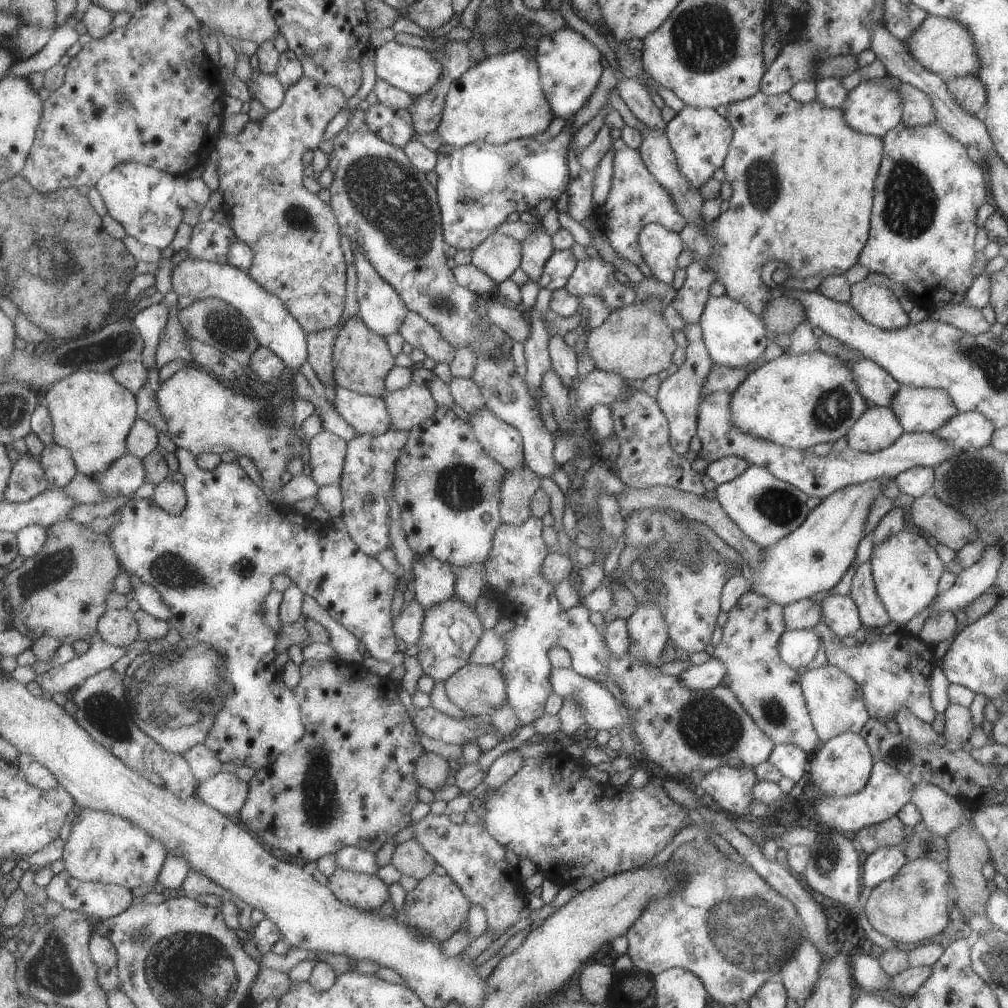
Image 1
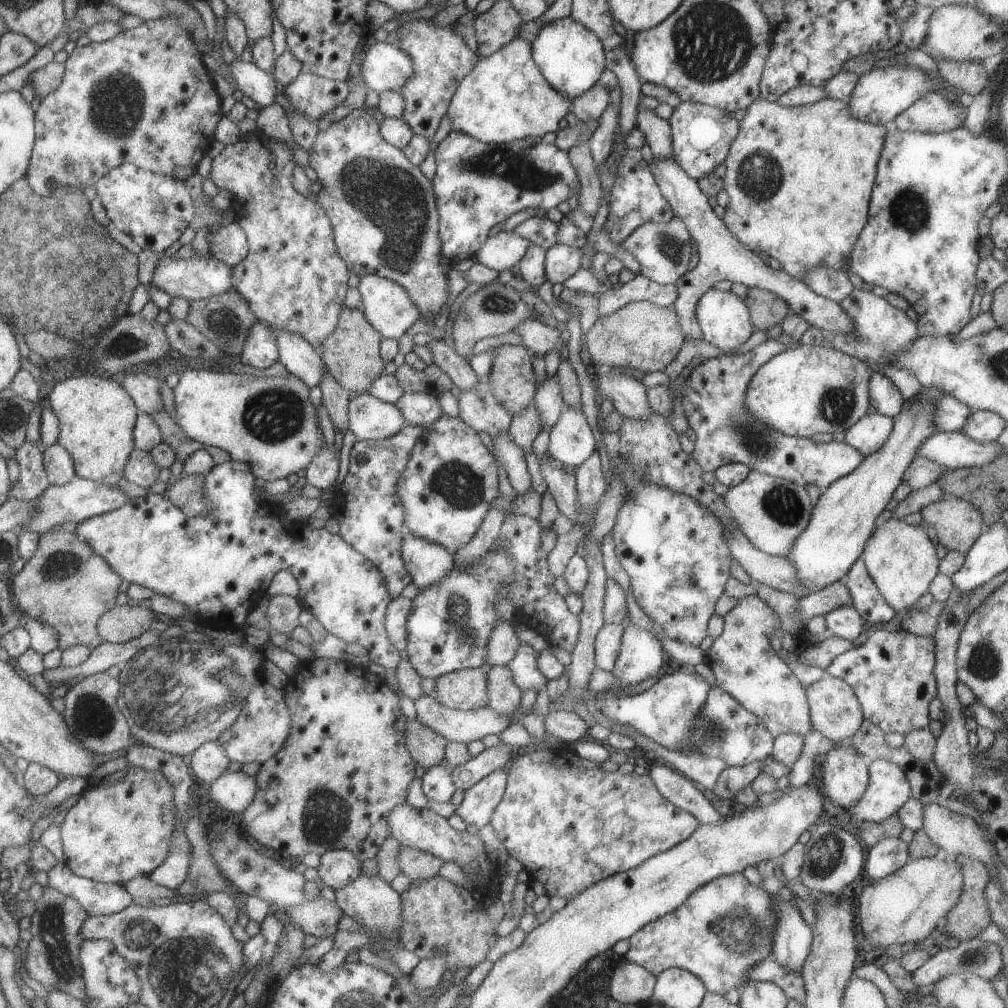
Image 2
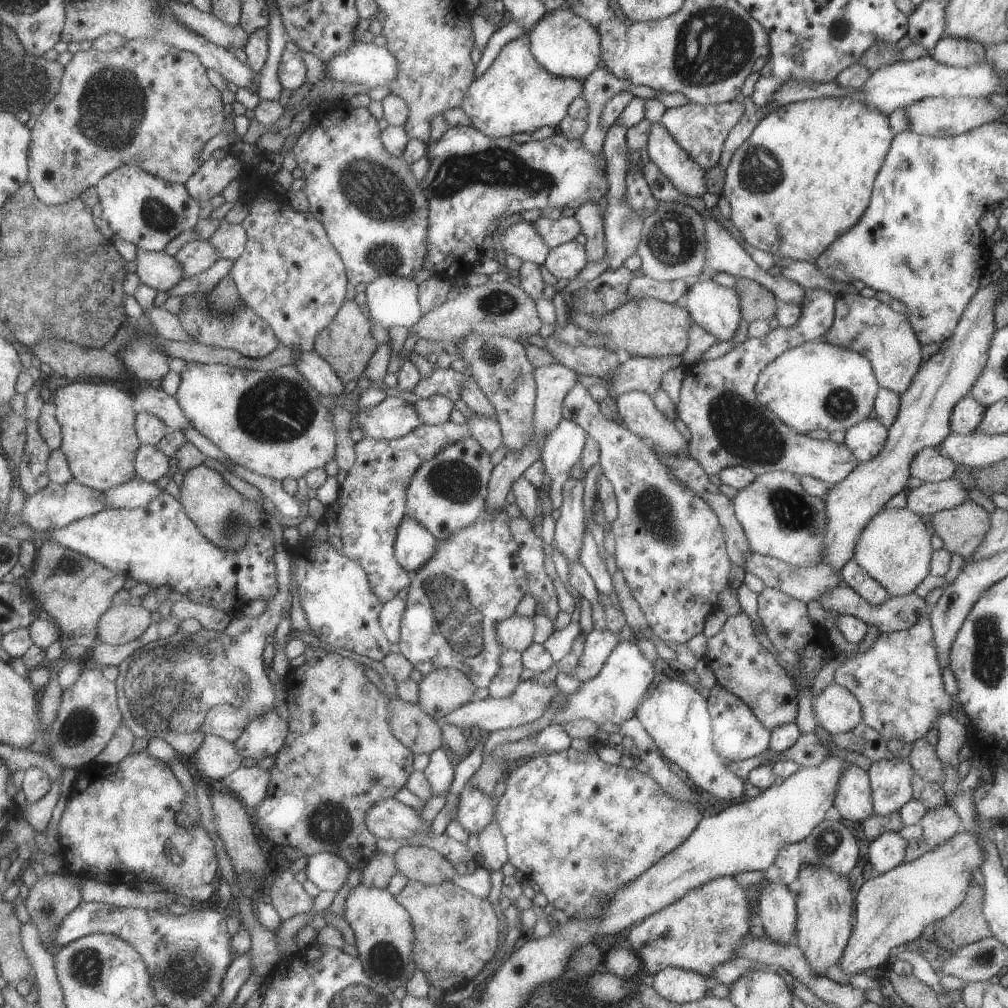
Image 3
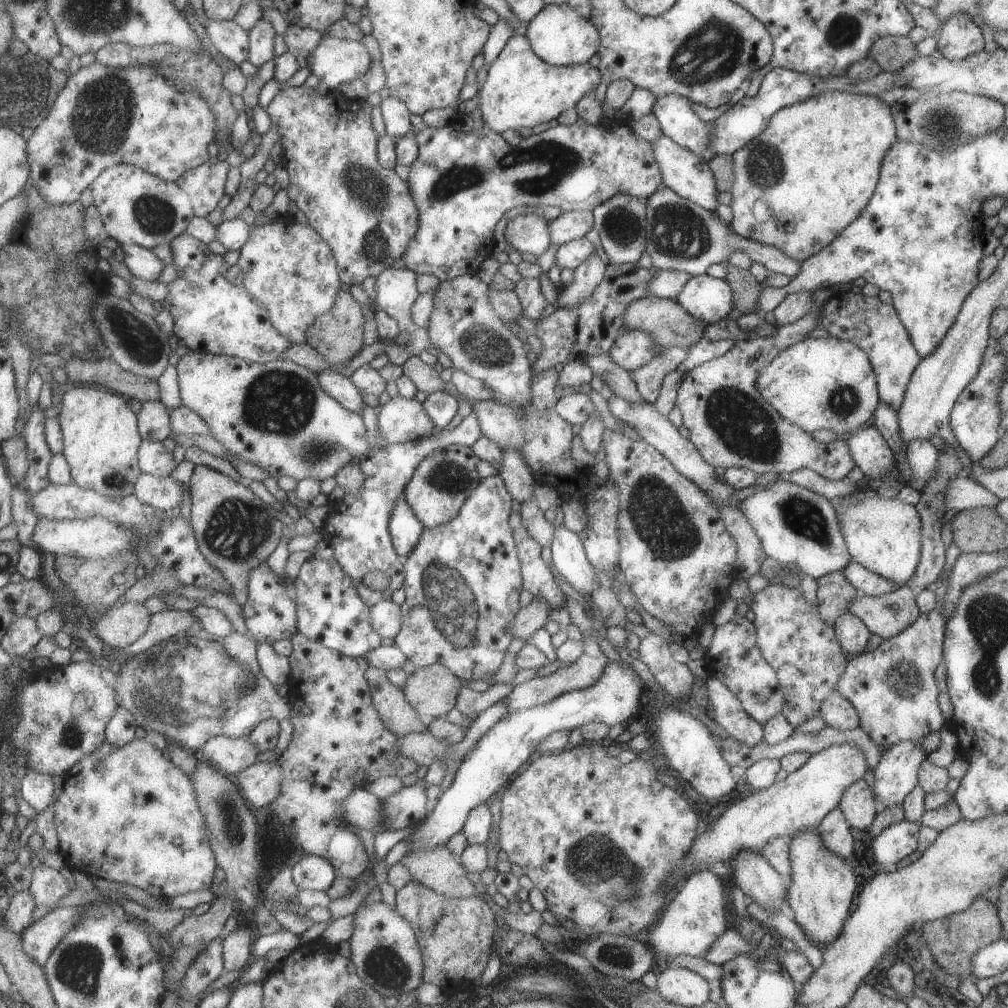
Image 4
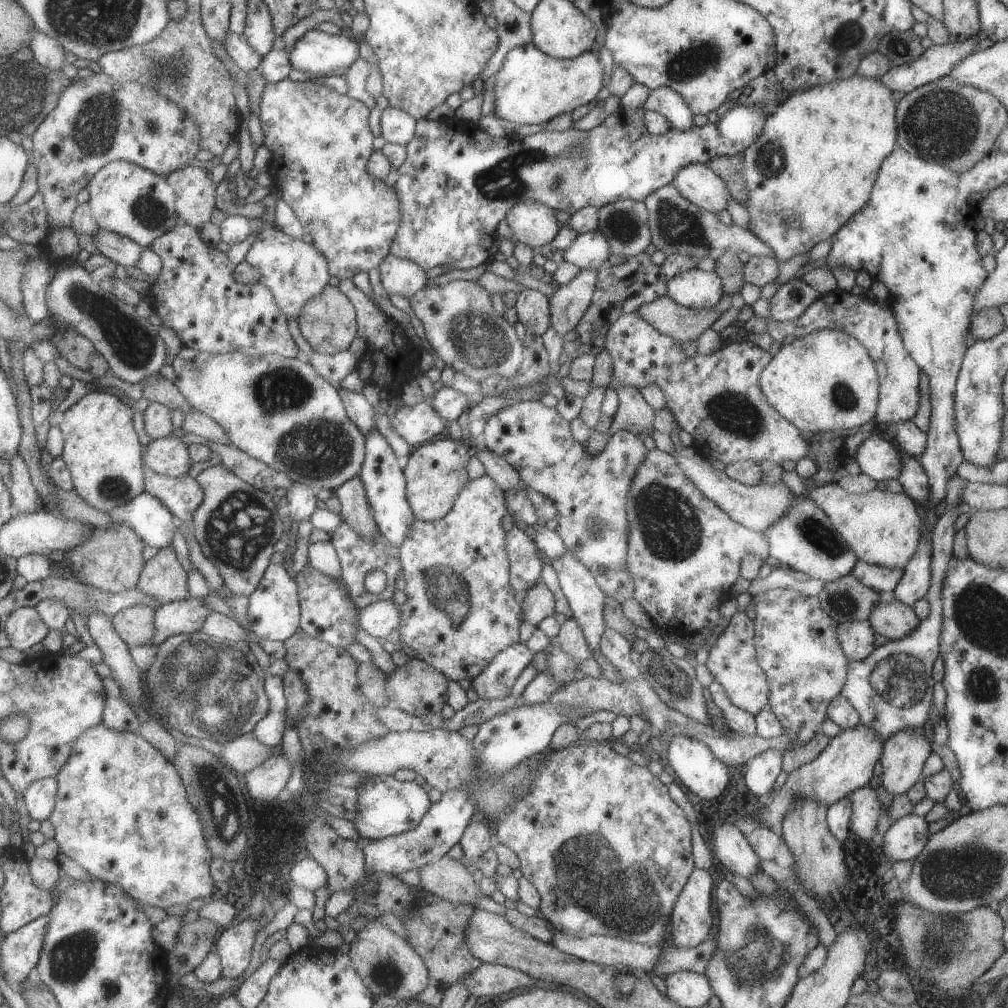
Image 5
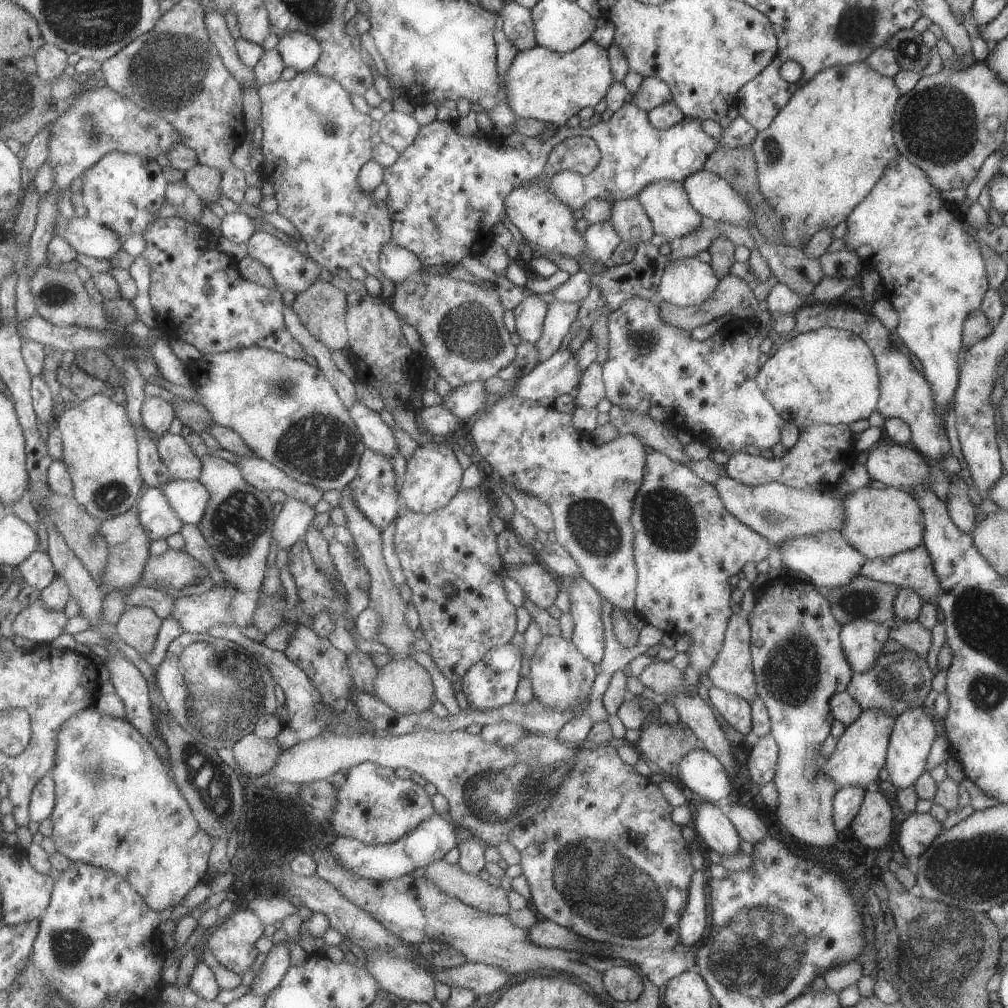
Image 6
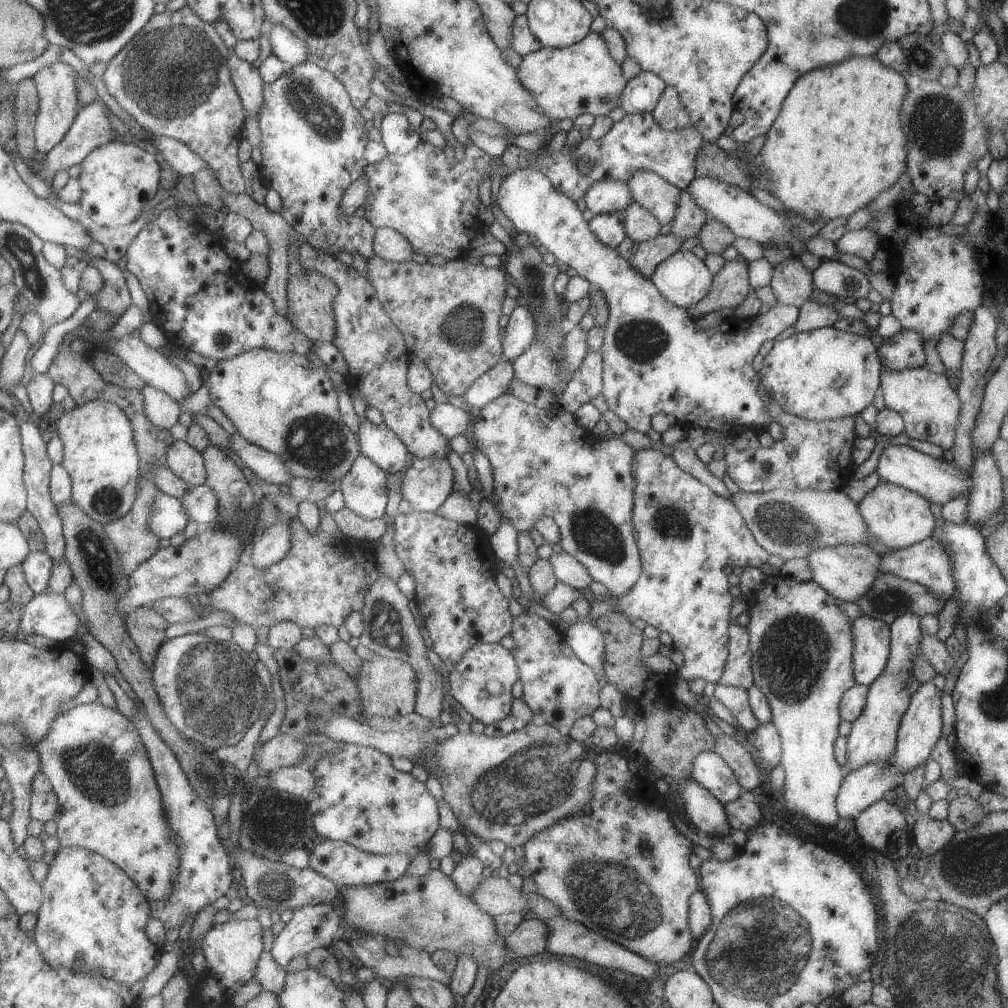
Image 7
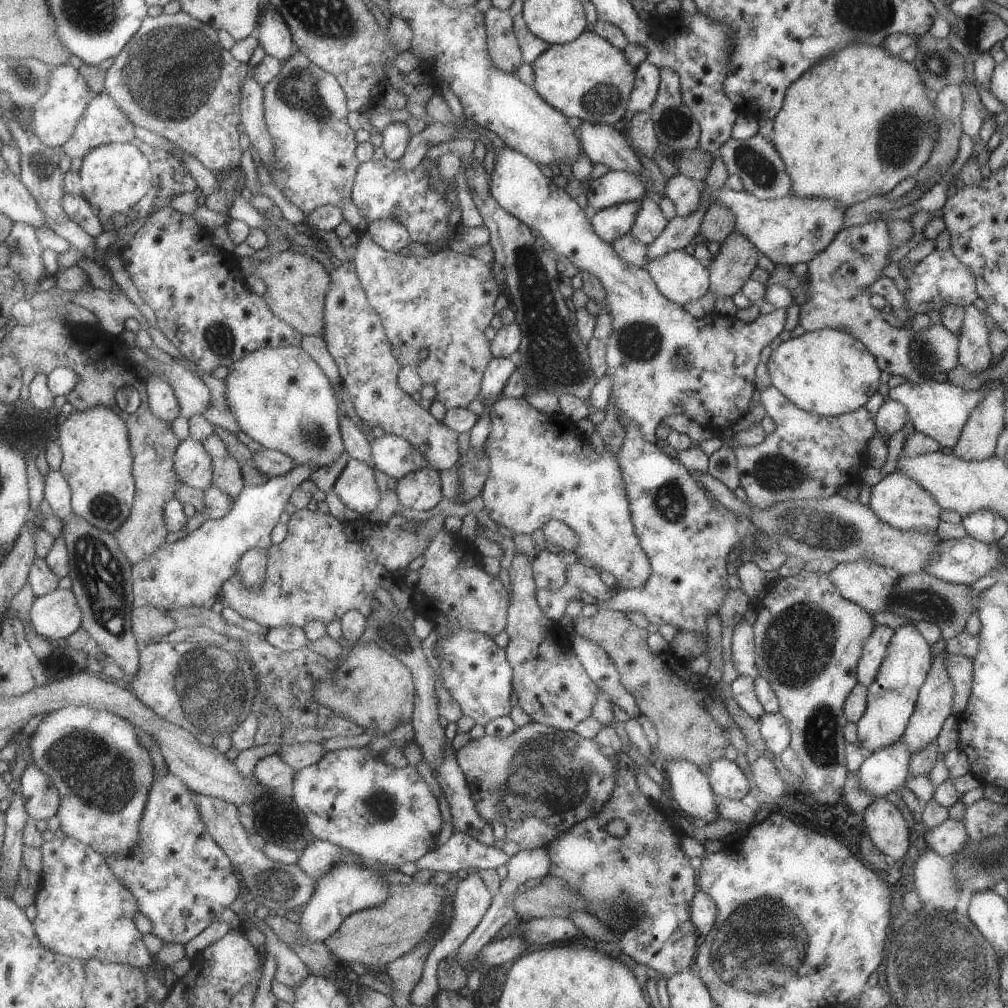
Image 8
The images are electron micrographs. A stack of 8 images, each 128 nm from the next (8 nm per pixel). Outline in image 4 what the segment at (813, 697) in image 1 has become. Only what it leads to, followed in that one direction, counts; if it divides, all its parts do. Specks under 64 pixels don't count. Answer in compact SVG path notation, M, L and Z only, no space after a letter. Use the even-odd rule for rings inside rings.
M833 691L821 703L819 716L827 724L837 730L859 728L858 714L853 705L837 691Z

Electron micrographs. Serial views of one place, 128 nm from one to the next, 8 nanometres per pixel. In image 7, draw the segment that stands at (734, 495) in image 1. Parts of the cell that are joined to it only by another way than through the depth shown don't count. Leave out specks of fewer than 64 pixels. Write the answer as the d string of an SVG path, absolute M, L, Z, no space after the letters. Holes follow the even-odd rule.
M837 544L815 548L809 550L809 556L805 556L805 560L811 572L811 580L835 599L843 602L853 603L859 596L863 596L880 574L877 570L879 555L863 544Z

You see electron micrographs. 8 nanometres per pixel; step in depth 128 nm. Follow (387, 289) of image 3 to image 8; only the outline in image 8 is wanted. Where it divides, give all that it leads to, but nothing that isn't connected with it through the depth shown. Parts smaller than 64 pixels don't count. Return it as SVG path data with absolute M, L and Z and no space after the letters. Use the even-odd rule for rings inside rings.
M375 220L370 224L368 234L375 243L393 253L407 247L411 242L409 230L397 220Z

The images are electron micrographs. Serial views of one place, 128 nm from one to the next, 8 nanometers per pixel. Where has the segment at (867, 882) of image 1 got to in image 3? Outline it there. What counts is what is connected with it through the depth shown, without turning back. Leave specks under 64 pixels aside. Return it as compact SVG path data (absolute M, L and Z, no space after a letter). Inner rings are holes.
M897 831L882 832L869 844L869 862L871 868L878 874L892 869L903 862L906 853L907 841Z

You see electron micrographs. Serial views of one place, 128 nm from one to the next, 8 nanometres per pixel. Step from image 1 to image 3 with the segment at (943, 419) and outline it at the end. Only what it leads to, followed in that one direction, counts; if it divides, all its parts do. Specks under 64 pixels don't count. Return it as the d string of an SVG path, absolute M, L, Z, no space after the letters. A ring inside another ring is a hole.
M971 396L958 400L951 411L949 428L958 435L978 432L977 428L985 409L985 405L978 403Z

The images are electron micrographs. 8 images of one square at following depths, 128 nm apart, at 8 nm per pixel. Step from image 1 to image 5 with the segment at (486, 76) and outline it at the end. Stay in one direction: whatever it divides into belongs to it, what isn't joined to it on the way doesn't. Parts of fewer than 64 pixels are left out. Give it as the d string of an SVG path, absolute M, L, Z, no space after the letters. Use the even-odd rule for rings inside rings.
M534 42L507 54L503 68L496 75L495 114L498 118L520 124L543 124L557 115L571 113L597 98L603 86L601 58L592 48L575 58L560 59L543 52Z

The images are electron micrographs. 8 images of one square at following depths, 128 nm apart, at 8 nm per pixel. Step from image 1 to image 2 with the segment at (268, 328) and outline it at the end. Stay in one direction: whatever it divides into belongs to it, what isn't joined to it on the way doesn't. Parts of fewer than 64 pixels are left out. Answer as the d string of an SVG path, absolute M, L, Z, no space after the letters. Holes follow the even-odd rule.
M165 253L163 256L158 257L158 264L154 269L151 282L159 290L168 293L171 297L185 297L190 301L194 301L195 299L209 298L235 289L232 281L232 268L212 256L181 259L170 257ZM274 329L280 346L280 360L289 373L301 377L311 388L320 386L328 370L323 348L315 348L304 336Z

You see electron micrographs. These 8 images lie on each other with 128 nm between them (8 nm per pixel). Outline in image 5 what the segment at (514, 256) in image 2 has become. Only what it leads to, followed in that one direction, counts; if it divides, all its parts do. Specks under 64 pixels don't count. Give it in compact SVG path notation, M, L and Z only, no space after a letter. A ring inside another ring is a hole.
M539 201L520 202L508 212L506 219L518 242L534 249L553 242L561 230L555 209Z

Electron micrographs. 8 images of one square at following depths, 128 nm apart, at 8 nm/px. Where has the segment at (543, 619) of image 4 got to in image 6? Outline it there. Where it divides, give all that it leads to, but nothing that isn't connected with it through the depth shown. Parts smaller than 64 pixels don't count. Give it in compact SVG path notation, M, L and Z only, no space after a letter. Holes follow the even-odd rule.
M535 560L531 566L507 566L506 577L512 578L524 591L527 598L541 609L548 610L555 605L555 600L559 596L559 584L556 575L545 566L540 560Z

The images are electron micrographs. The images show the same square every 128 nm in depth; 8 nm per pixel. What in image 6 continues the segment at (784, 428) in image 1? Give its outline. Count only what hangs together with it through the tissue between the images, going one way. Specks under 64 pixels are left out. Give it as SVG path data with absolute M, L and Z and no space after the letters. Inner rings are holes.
M823 327L797 334L795 338L777 342L775 352L767 356L757 370L756 384L776 414L796 428L809 424L849 425L866 420L876 410L879 398L879 376L871 350L857 335L845 329Z

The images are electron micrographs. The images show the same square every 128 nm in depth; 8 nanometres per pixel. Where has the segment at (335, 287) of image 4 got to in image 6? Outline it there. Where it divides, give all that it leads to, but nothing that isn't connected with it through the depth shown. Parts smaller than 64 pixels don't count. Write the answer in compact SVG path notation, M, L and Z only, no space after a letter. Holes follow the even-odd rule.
M255 232L249 240L249 256L263 262L280 290L290 290L295 295L305 293L317 284L321 274L318 264L308 254L303 254L289 242L281 242L269 232Z

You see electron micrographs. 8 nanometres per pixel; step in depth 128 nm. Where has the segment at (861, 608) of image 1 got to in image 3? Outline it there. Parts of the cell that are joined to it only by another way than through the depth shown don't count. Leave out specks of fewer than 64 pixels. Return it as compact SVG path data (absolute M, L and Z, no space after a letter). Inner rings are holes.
M852 558L840 568L839 577L869 604L881 604L888 597L887 591Z

